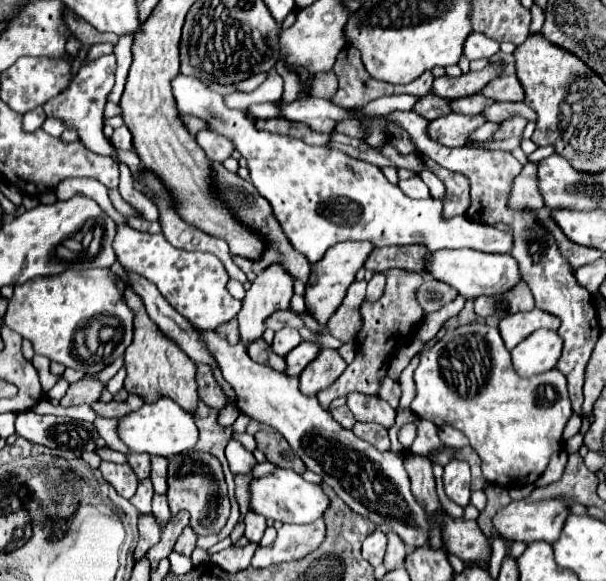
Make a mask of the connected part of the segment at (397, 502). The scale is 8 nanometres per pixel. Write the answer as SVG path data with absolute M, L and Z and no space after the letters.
M201 331L201 337L215 355L225 381L235 389L241 413L279 431L309 471L321 475L355 513L361 513L375 525L389 525L403 539L407 551L429 541L429 521L425 521L421 505L413 499L411 483L399 455L393 451L381 453L367 441L361 441L353 431L341 427L327 409L321 409L317 397L307 397L299 391L297 377L255 363L243 343L229 345L215 331Z

